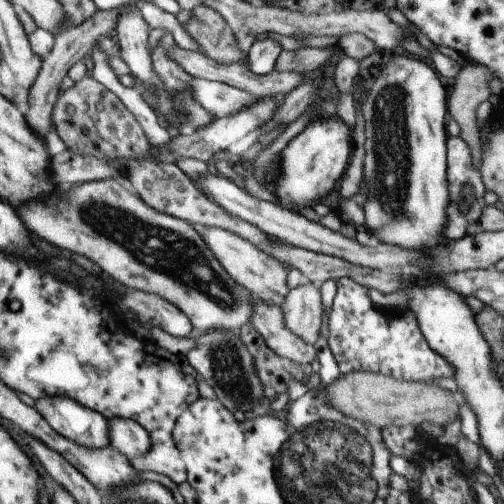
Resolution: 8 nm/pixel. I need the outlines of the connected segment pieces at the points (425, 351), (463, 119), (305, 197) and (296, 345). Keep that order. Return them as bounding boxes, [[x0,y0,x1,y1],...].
[[329,278,455,382],[449,65,494,167],[274,114,352,212],[250,299,315,365]]

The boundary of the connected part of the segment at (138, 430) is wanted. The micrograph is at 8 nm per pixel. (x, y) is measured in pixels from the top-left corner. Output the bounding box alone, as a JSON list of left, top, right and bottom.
[110,417,151,460]

